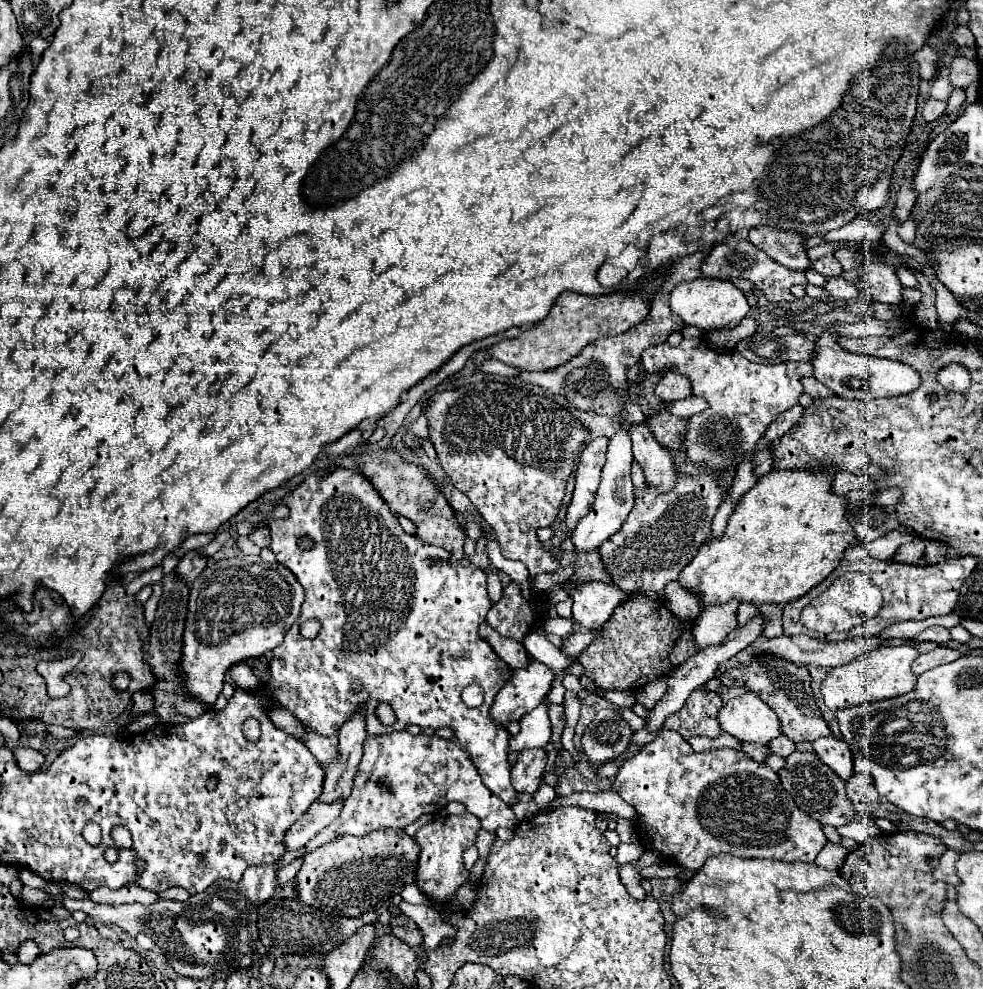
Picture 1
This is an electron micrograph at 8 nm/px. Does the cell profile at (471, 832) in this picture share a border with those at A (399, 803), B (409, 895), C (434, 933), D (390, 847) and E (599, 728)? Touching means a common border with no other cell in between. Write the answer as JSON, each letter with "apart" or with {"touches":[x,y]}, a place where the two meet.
{"A":{"touches":[476,816]},"B":{"touches":[421,892]},"C":{"touches":[434,904]},"D":{"touches":[417,858]},"E":"apart"}

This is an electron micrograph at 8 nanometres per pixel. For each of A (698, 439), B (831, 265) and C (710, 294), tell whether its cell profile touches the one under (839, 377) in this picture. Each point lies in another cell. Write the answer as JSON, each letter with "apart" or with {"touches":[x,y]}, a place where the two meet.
{"A":{"touches":[812,367]},"B":"apart","C":"apart"}

